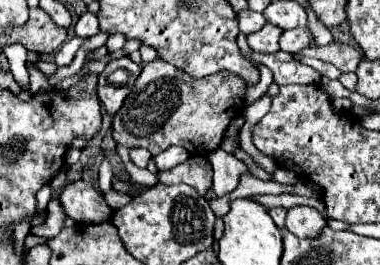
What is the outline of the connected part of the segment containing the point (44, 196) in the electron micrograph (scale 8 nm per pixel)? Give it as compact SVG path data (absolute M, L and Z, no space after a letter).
M45 185L43 191L37 193L37 217L45 219L45 215L47 215L45 209L47 209L49 201L51 201L51 185Z

